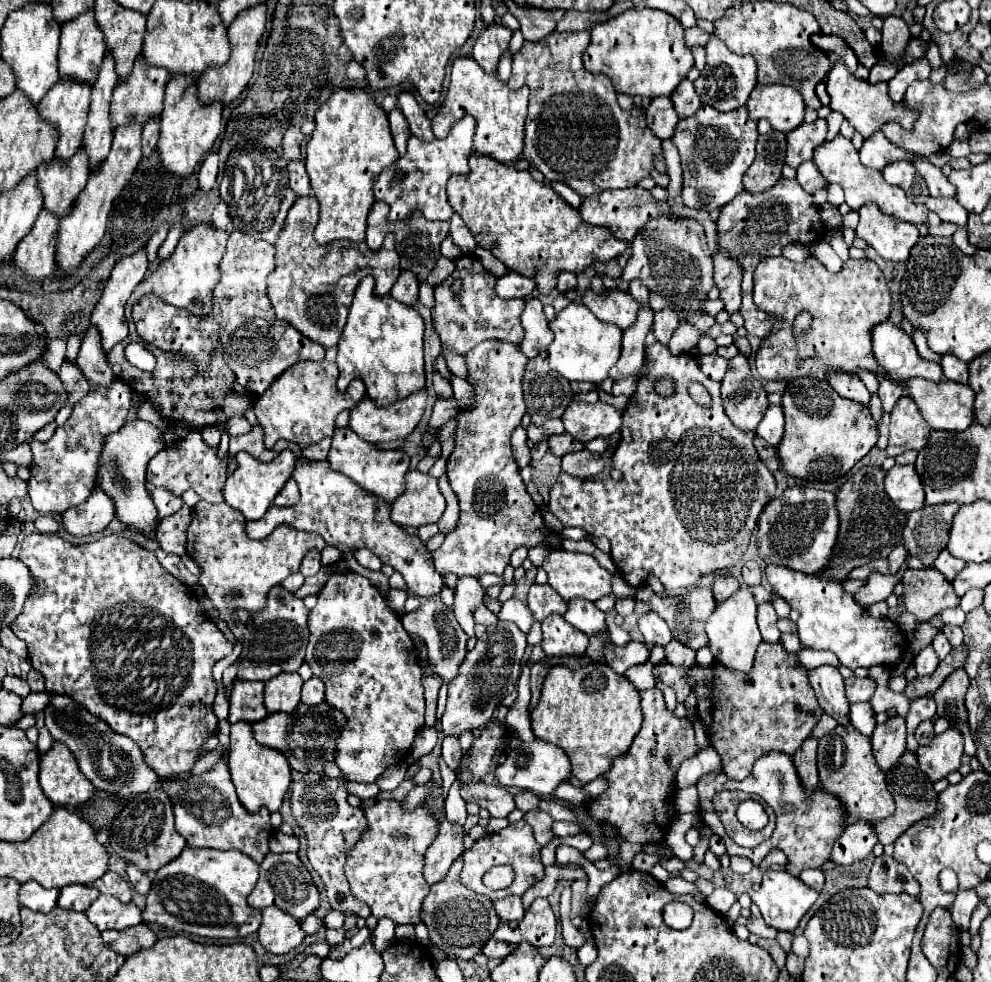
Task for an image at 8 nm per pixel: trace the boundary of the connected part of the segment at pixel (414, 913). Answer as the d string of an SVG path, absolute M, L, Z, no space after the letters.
M394 800L376 802L366 808L364 814L368 830L360 834L360 842L348 852L344 866L352 896L368 904L376 918L388 916L396 924L418 924L422 900L430 890L422 876L424 852L436 838L438 822L422 806L414 812L406 812L400 808L400 802Z

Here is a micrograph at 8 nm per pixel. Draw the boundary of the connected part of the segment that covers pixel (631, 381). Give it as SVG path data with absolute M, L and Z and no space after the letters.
M626 376L626 378L618 380L618 382L614 384L614 388L612 388L612 394L614 394L614 396L620 396L620 394L630 396L630 394L636 392L636 382L638 382L636 376Z

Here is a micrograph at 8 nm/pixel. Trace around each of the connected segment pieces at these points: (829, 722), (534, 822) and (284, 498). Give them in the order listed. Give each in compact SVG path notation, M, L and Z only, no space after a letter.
M822 714L822 718L818 720L818 724L816 724L816 726L814 726L814 730L812 730L812 736L814 736L814 738L822 738L824 734L832 732L832 730L834 730L834 726L836 726L834 718L832 718L832 716L828 716L828 714Z
M530 810L530 812L524 814L524 822L528 822L532 826L538 844L544 846L554 838L554 834L552 834L552 818L550 818L548 812Z
M290 478L286 482L286 486L280 490L280 494L274 498L276 506L294 506L300 500L300 492L298 492L298 484L294 478Z

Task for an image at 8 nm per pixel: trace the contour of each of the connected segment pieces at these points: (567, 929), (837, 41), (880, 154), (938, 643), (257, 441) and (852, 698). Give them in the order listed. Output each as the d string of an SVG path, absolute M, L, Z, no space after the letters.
M566 887L560 898L560 922L562 924L562 936L564 936L564 942L572 948L580 948L584 946L588 940L592 940L592 934L590 932L582 932L580 928L576 928L572 924L570 919L571 909L571 888Z
M814 34L812 36L812 44L818 46L820 50L828 52L828 54L836 54L840 56L840 60L848 66L848 70L854 74L856 72L856 66L858 66L858 58L856 54L852 52L852 48L844 42L844 38L836 38L832 34Z
M882 132L872 134L872 138L866 138L860 148L860 162L874 170L884 170L886 164L896 160L910 160L910 154L904 148L892 146L888 138Z
M938 632L938 634L936 634L936 638L932 640L932 646L934 646L934 650L936 650L936 654L938 654L940 660L952 650L952 646L950 646L948 638L944 636L944 632Z
M254 424L252 426L252 430L248 432L248 434L244 434L241 436L230 437L230 452L232 454L236 454L236 452L240 452L240 450L244 450L244 452L248 452L252 458L256 458L256 460L262 460L262 462L268 462L268 460L272 460L280 452L283 450L291 450L296 454L296 456L300 456L300 452L302 452L302 448L296 443L281 439L276 442L273 449L268 449L264 446L264 431L261 426L258 424Z
M848 678L846 680L846 698L850 704L856 704L856 702L868 702L870 696L874 694L874 680L870 678Z

